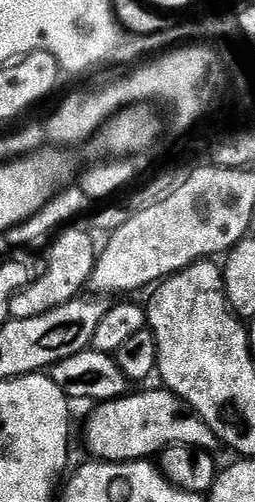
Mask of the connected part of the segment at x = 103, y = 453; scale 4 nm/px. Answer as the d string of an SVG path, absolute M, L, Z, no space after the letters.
M164 387L149 389L146 393L137 393L117 397L112 401L102 401L89 417L85 425L85 445L93 452L92 456L99 461L140 461L142 459L156 458L167 447L172 445L188 445L194 449L218 448L217 436L203 423L203 419L194 413L193 408L186 401L176 397Z

